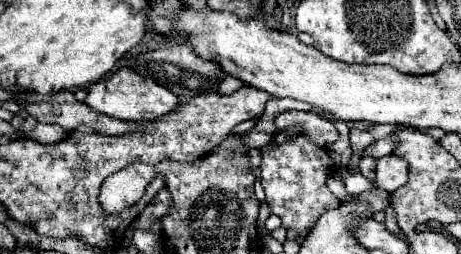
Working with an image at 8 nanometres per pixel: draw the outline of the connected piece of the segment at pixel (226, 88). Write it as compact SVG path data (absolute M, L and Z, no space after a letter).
M229 77L229 79L223 79L223 81L219 83L217 93L219 93L219 95L231 95L231 93L235 93L237 89L241 89L241 85L243 85L243 81L235 81L233 77Z

